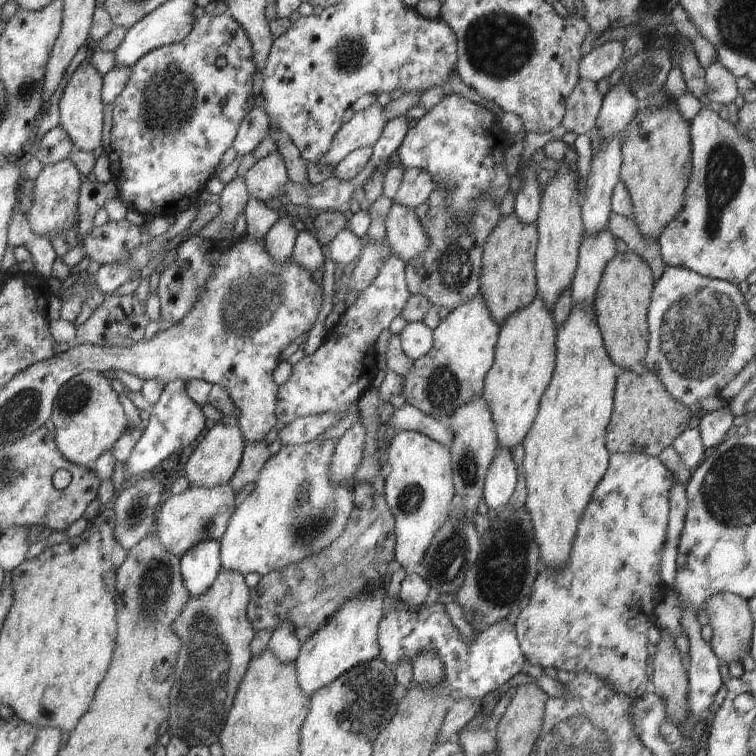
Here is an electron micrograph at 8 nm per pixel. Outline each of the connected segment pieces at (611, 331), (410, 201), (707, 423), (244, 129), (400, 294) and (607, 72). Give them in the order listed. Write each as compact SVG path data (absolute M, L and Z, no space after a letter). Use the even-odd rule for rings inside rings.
M628 250L616 253L606 264L604 274L592 300L596 324L601 332L609 357L621 369L644 364L648 352L647 312L655 280L650 266L641 256Z
M404 168L404 175L393 202L415 209L420 204L427 202L428 197L434 192L435 186L434 180L430 178L430 174L426 170Z
M728 405L702 416L697 429L705 449L722 444L722 441L734 431L734 417Z
M258 103L240 123L233 146L236 154L250 156L252 150L266 138L269 132L269 120L266 110Z
M390 254L374 282L358 293L354 304L348 306L338 321L338 338L330 336L310 356L296 365L284 385L278 387L276 400L277 420L284 424L300 417L316 416L326 412L342 412L356 406L360 395L371 383L377 367L374 345L377 338L388 330L392 320L401 315L411 292L405 277L405 262Z
M624 39L609 40L582 57L580 78L598 83L602 78L610 77L626 55L628 53L624 51Z

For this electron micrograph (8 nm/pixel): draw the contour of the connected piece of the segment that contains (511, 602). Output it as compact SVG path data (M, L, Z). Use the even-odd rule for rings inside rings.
M510 502L495 509L498 520L491 520L488 532L480 537L480 556L466 570L464 584L454 592L455 602L464 610L464 618L476 633L508 618L512 610L530 597L532 584L544 568L540 558L540 546L534 540L532 518L523 506L516 509Z

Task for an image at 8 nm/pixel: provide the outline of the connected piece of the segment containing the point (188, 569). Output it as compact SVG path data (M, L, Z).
M204 540L184 554L181 559L182 582L190 596L200 596L218 578L220 568L221 543L216 540Z

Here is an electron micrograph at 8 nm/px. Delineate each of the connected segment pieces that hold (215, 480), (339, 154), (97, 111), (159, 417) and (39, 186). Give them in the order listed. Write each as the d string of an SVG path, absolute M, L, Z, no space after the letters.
M229 414L216 421L216 425L206 432L204 439L186 462L185 472L190 487L214 488L218 484L229 484L243 455L246 440L242 428L238 426L236 416Z
M378 102L370 108L356 112L348 123L344 123L332 140L330 150L322 157L321 163L336 168L350 152L360 147L373 147L380 137L384 126L388 124L384 106Z
M87 59L78 65L74 73L72 72L72 76L63 90L58 109L54 113L54 124L67 132L75 150L93 151L102 146L102 108L104 108L102 87L103 75Z
M174 380L165 385L158 402L150 408L150 417L145 422L145 429L139 433L136 446L128 460L124 462L125 473L131 479L151 474L151 471L178 448L182 449L194 442L204 429L206 418L198 404L192 402L186 394L186 383Z
M68 158L42 167L35 180L36 185L31 198L32 206L27 213L30 226L38 236L52 238L52 236L64 233L72 226L76 226L79 220L78 196L82 183L81 172Z

